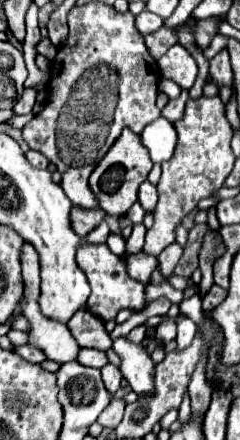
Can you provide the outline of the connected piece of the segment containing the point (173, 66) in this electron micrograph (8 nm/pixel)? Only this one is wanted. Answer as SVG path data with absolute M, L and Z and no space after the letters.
M173 45L159 61L161 75L175 81L181 89L191 89L197 79L197 63L183 45Z

